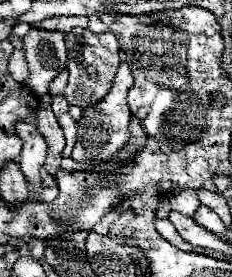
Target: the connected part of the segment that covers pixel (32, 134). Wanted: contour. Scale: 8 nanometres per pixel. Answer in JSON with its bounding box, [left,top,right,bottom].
[16,122,46,202]

